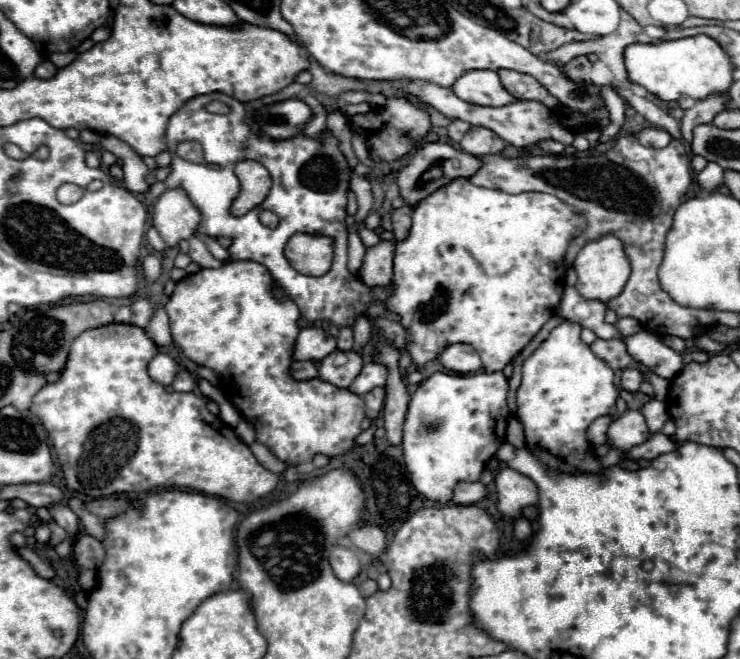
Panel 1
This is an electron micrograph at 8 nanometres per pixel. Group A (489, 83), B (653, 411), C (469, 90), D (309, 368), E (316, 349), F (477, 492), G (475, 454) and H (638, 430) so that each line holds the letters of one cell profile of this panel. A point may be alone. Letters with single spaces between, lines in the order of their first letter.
A C
B
D
E
F
G
H

